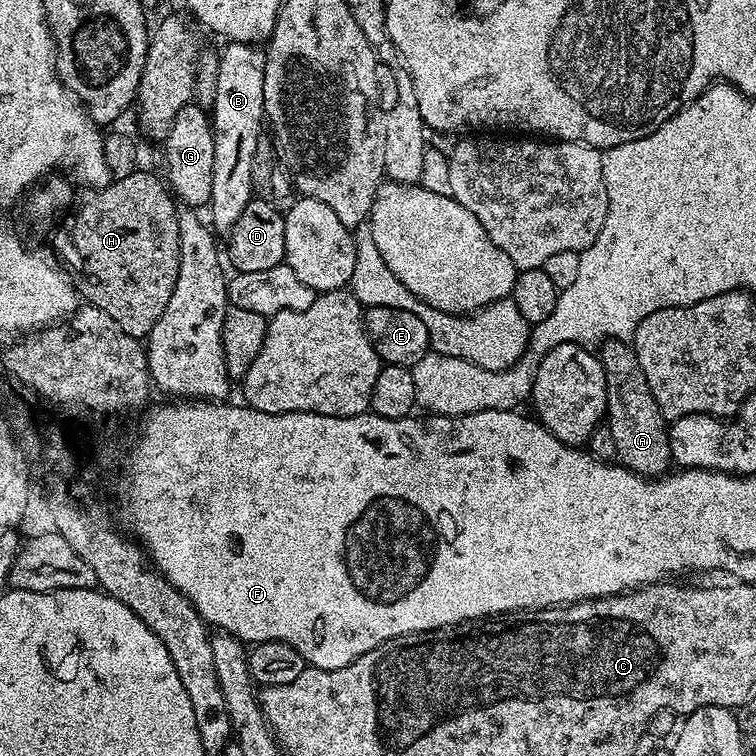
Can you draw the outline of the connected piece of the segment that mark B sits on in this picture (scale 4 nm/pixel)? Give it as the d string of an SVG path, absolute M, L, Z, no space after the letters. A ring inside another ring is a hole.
M236 41L224 47L218 60L214 102L210 107L214 134L214 190L210 190L210 224L220 234L231 232L242 210L246 210L246 206L254 199L251 167L265 119L262 98L262 78L265 72L263 51L255 45Z

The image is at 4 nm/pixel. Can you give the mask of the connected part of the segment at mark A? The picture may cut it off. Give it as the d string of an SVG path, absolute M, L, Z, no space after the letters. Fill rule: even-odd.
M606 340L599 345L598 355L606 374L606 427L614 434L616 460L639 476L665 475L668 464L673 463L668 445L669 425L658 410L658 402L654 402L654 394L650 394L646 374L642 374L642 366L638 366L638 354L627 340Z

